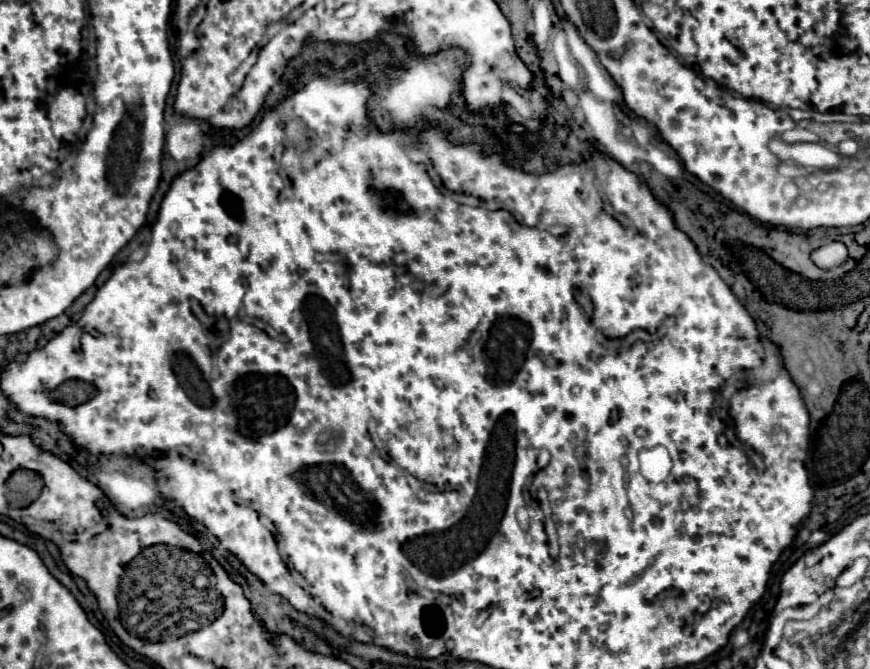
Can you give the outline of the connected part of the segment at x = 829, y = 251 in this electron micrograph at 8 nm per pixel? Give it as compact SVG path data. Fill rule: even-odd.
M829 241L823 243L819 249L815 249L811 253L811 261L819 267L819 269L831 269L839 263L843 263L847 259L847 247L841 241Z

